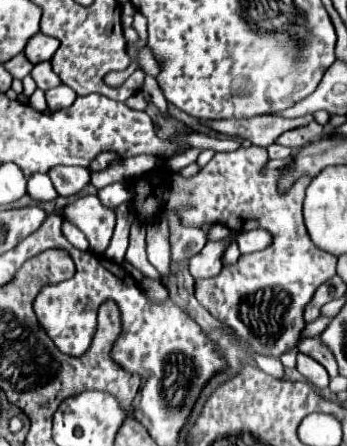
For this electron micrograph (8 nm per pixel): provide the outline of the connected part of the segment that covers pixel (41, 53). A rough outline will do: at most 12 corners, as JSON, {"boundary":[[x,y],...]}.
{"boundary":[[36,33],[26,43],[32,63],[52,59],[58,39]]}

